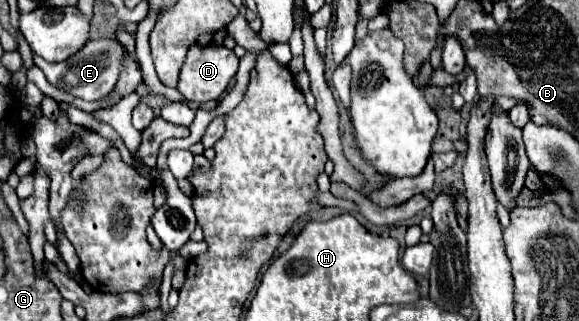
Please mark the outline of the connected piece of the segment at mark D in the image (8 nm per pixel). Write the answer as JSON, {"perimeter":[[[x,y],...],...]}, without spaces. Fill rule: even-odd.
{"perimeter":[[[194,44],[188,50],[186,62],[180,70],[178,90],[184,94],[186,100],[198,100],[198,102],[218,100],[224,94],[228,82],[234,78],[236,70],[238,70],[238,58],[236,58],[234,50],[228,50],[226,46],[220,46],[220,44],[210,44],[210,46]]]}

